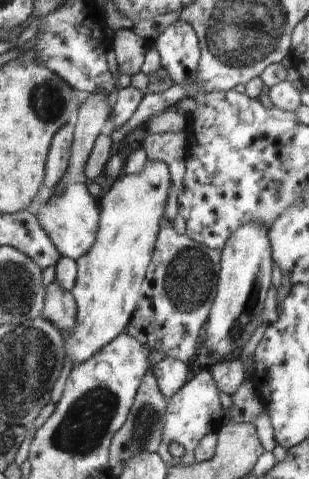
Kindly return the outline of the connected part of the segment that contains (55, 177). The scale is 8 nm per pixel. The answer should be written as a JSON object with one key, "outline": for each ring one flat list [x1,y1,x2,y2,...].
{"outline":[[74,123,63,125,53,135,51,146,46,158,46,178,44,185,47,188,57,186,69,170,74,144]]}

